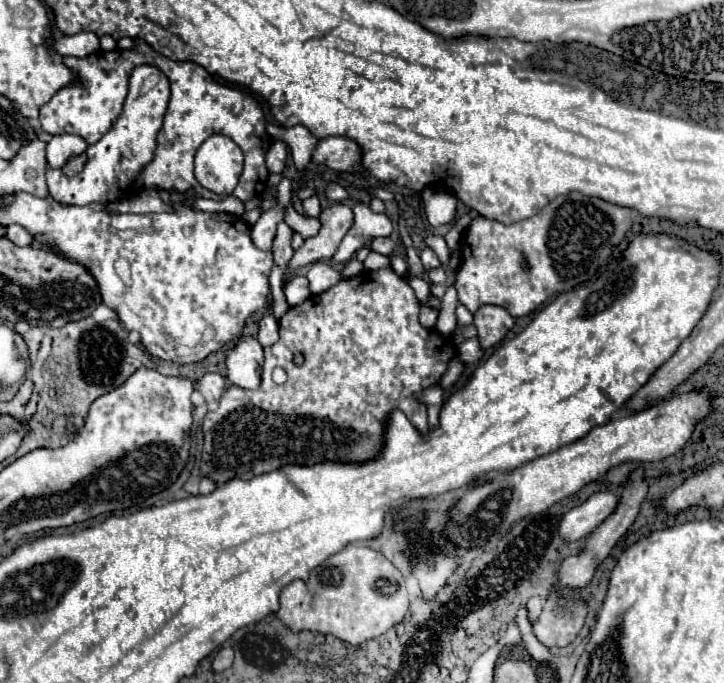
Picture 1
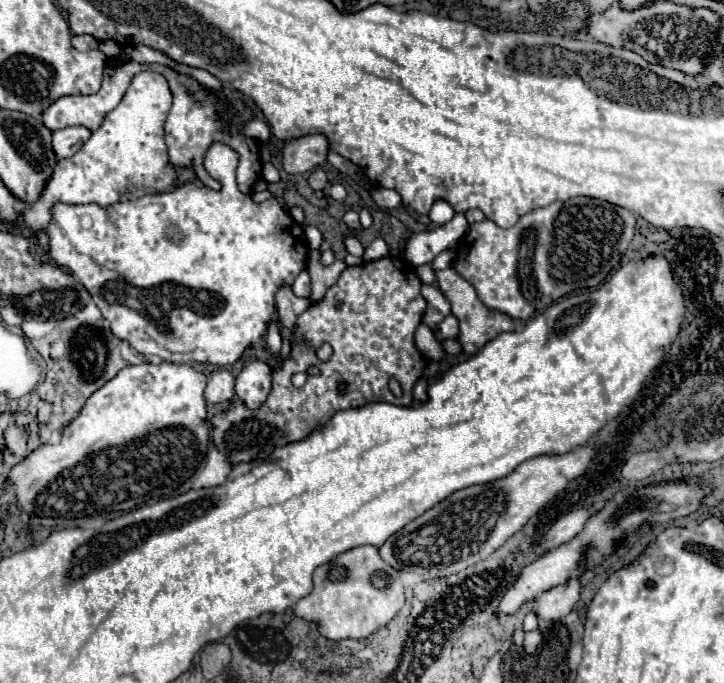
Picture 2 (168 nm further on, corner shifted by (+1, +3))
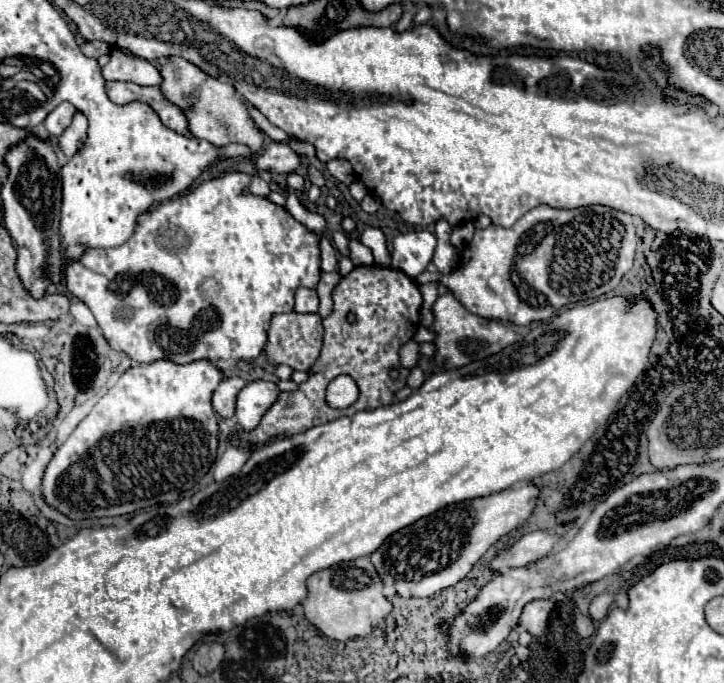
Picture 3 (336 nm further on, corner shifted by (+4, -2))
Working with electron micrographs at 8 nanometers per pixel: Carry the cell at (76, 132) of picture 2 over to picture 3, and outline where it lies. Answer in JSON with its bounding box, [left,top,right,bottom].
[57,111,89,157]

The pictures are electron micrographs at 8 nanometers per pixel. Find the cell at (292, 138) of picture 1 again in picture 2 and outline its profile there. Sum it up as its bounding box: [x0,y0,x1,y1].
[244,117,270,141]

